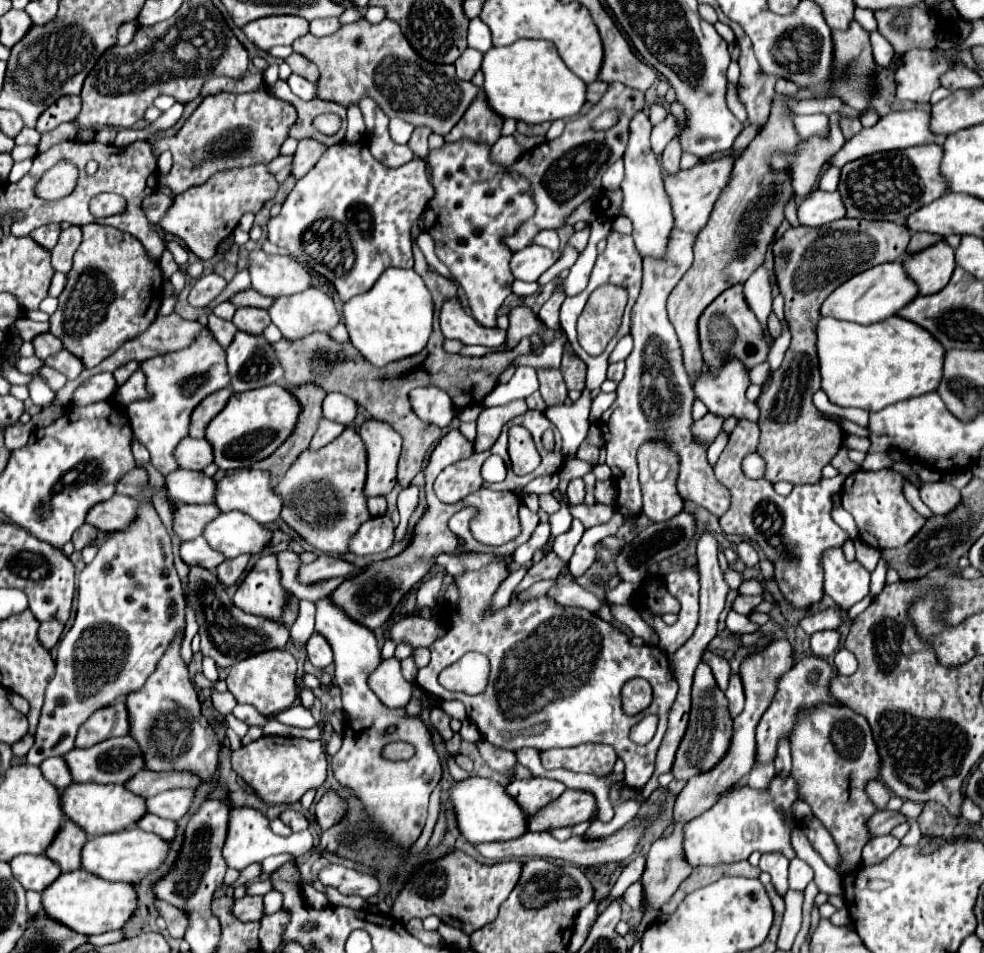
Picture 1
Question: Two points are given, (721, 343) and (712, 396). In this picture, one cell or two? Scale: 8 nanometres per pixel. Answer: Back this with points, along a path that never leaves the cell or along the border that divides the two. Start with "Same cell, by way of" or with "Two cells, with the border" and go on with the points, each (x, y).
Two cells, with the border (705, 366), (707, 366), (714, 377), (717, 377), (727, 360), (739, 359), (749, 372)

